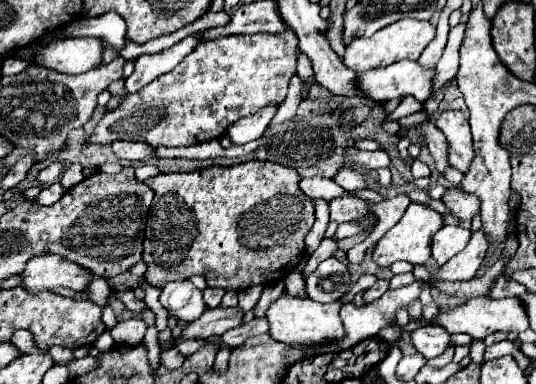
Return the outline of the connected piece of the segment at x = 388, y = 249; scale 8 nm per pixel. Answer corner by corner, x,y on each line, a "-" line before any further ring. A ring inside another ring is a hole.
411,202
409,208
405,210
403,218
375,244
373,260
381,268
389,268
397,260
405,260
411,264
425,264
431,258
431,238
441,226
443,226
443,220
441,220
439,212
431,210
425,204
413,204

